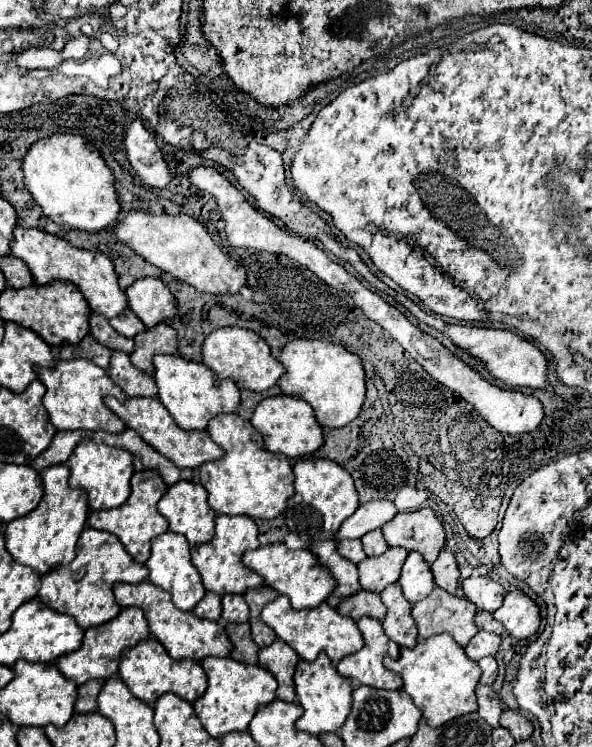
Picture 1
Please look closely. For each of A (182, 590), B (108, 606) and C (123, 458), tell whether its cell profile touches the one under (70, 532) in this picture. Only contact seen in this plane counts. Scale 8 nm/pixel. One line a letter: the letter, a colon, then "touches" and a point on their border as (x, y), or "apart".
A: apart
B: touches (72, 560)
C: touches (77, 487)

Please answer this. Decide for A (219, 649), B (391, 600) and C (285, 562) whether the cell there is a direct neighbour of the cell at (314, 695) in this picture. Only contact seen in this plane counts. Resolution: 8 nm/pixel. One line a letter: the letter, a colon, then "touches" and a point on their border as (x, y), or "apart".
A: apart
B: apart
C: apart

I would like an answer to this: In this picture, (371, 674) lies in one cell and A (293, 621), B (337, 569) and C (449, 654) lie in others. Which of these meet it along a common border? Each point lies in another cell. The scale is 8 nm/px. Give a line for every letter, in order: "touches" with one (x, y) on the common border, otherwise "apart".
A: touches (356, 650)
B: apart
C: touches (399, 655)

